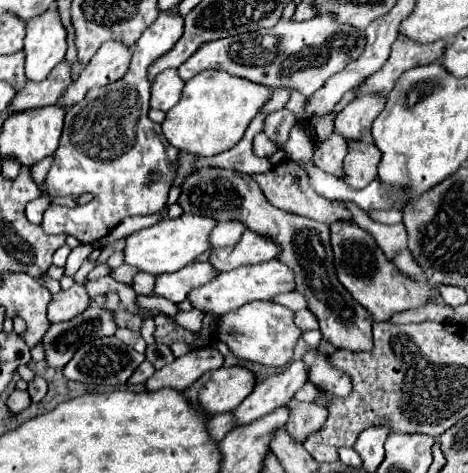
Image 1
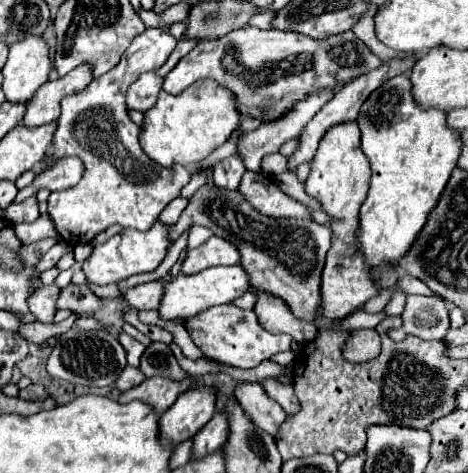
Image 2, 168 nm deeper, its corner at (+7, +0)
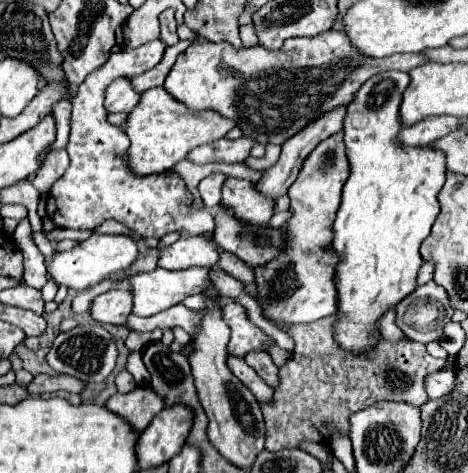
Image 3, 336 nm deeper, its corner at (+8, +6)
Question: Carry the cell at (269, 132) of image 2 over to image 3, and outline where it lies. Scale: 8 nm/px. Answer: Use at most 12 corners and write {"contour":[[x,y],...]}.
{"contour":[[252,137],[216,139],[196,147],[194,163],[240,163],[256,145]]}

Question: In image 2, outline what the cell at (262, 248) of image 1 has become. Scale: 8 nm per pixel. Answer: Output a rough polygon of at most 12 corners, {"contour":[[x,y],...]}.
{"contour":[[213,235],[187,251],[185,275],[213,265],[239,265],[233,243]]}

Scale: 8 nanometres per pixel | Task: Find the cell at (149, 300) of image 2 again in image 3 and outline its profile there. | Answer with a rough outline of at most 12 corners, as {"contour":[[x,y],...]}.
{"contour":[[112,289],[92,301],[92,317],[122,325],[132,313],[132,293]]}

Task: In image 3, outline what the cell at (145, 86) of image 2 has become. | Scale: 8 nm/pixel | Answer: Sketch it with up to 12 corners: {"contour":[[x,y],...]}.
{"contour":[[116,79],[106,89],[108,113],[130,113],[140,93],[130,79]]}

